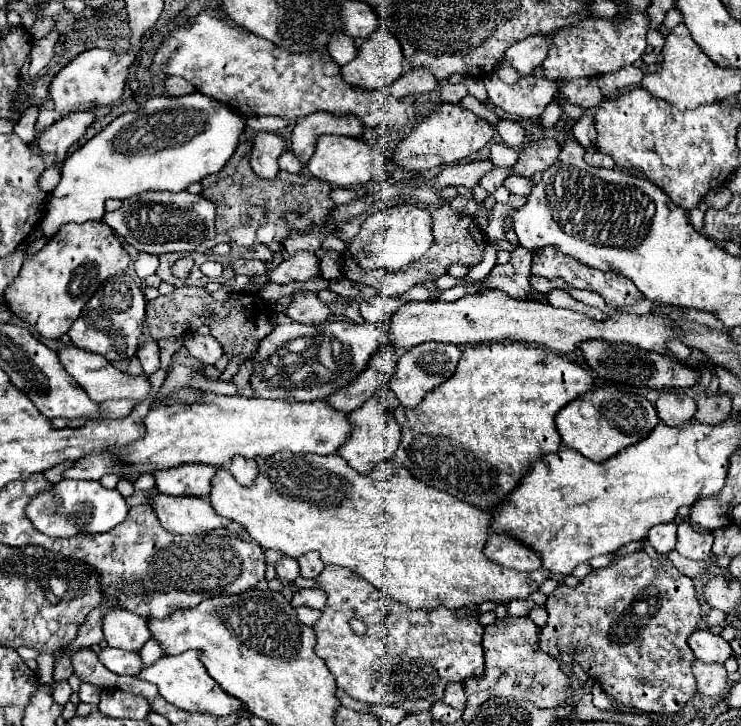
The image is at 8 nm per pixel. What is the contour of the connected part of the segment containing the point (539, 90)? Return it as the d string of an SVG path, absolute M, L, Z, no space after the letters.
M497 74L483 78L489 100L517 118L535 118L541 116L549 102L559 94L557 82L547 78L537 78L533 74L519 78L515 84L505 84Z

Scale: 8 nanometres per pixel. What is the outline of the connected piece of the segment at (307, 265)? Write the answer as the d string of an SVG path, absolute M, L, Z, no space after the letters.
M297 252L267 274L273 284L289 284L293 280L313 280L319 276L319 258L309 252Z

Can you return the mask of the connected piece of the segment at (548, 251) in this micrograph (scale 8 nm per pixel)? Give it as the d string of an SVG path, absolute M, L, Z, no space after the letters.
M547 246L547 248L541 248L541 250L533 252L531 274L535 274L535 276L545 276L545 278L563 278L571 288L593 290L593 292L597 292L597 294L605 300L605 304L611 306L611 308L631 306L631 304L643 300L643 294L637 290L637 286L635 286L629 278L619 276L619 274L613 274L613 272L601 272L601 270L589 268L589 266L581 264L579 260L569 258L567 254L559 252L555 246Z

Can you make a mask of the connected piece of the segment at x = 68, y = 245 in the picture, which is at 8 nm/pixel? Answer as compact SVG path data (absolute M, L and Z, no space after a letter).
M102 220L65 224L35 256L23 262L19 276L5 288L5 302L9 310L31 324L39 336L59 340L69 332L81 314L81 306L89 302L99 284L125 272L129 264L127 250Z

